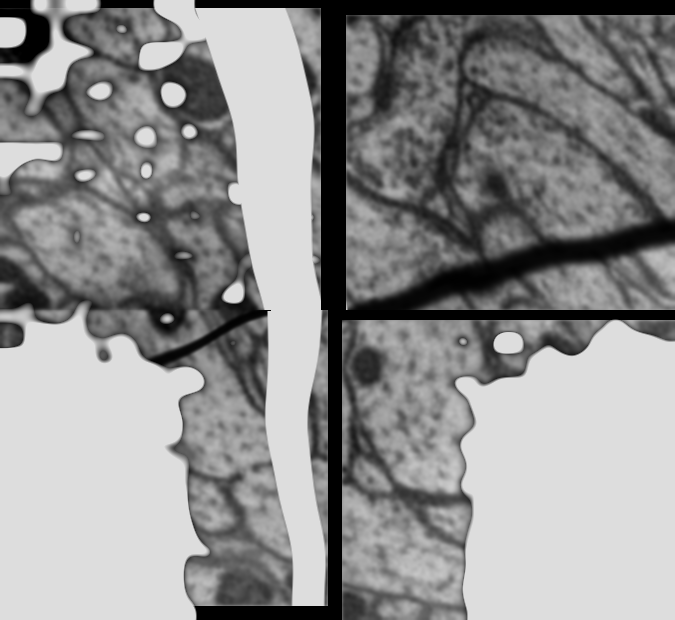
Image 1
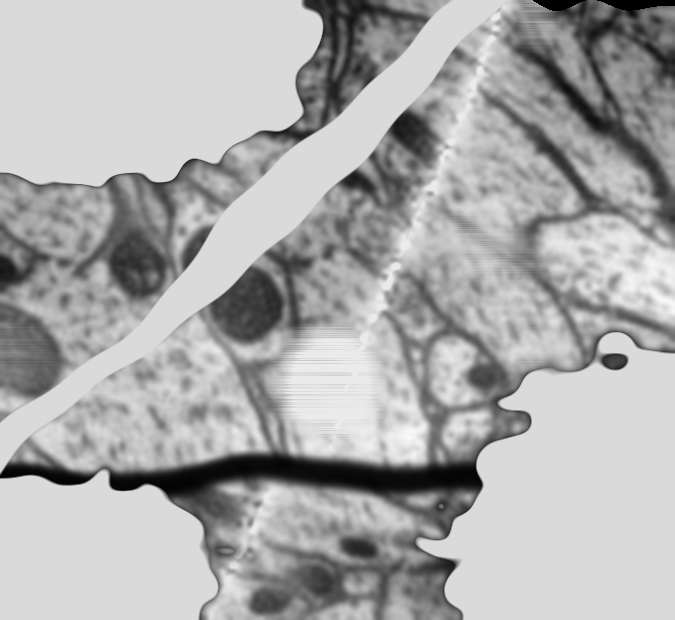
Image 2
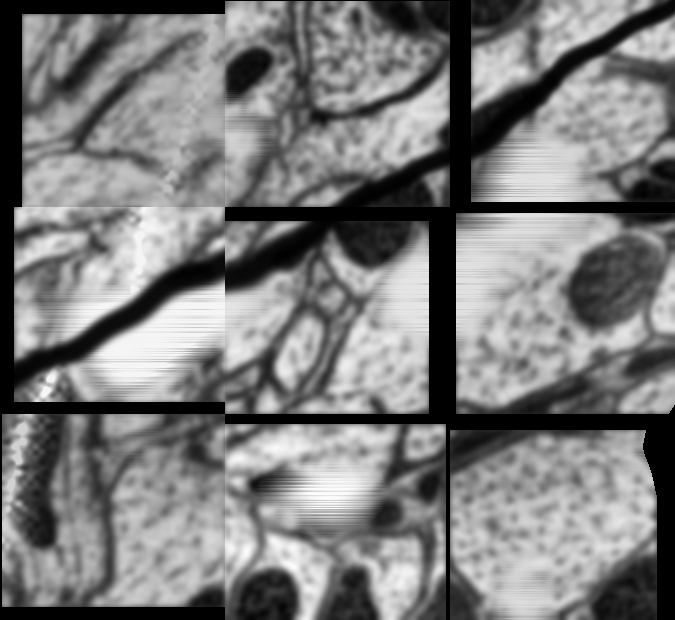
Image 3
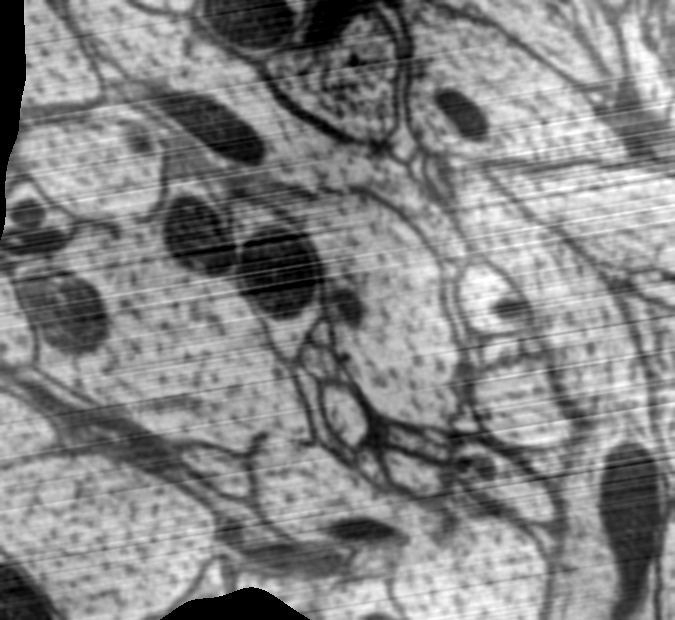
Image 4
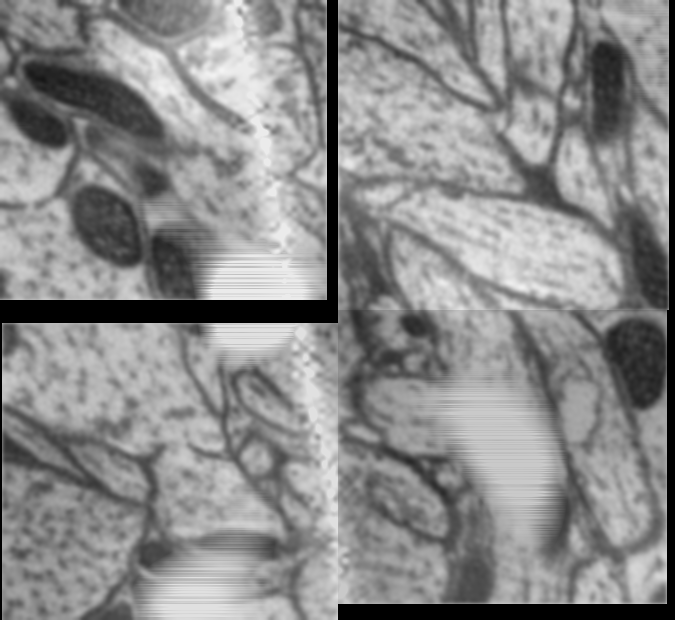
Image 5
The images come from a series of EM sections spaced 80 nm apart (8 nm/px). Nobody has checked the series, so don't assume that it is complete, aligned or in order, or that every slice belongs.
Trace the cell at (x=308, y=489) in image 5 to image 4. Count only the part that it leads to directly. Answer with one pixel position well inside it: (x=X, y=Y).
(x=419, y=479)

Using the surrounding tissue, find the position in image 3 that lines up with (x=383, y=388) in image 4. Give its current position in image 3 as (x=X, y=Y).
(x=257, y=327)

